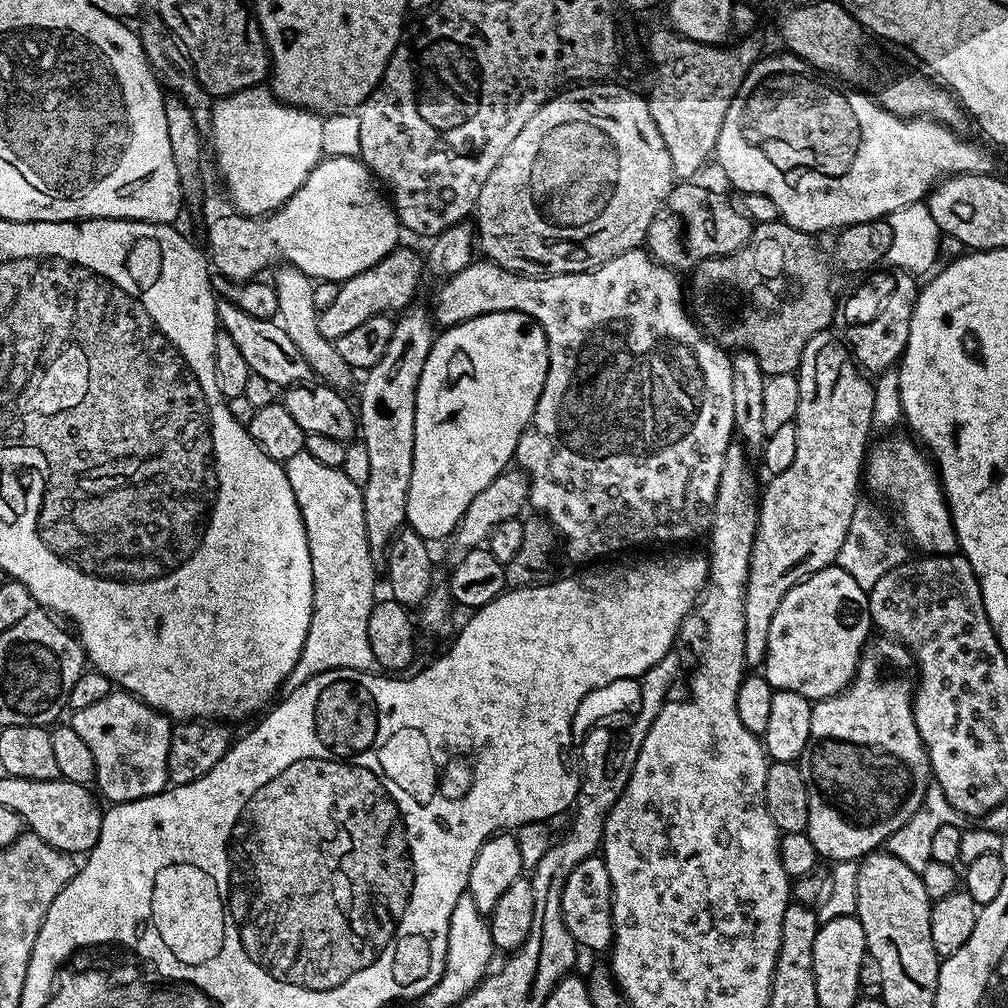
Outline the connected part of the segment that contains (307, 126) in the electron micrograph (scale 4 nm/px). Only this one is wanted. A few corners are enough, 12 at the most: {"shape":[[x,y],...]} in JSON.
{"shape":[[257,86],[212,105],[237,213],[275,212],[316,169],[323,119]]}

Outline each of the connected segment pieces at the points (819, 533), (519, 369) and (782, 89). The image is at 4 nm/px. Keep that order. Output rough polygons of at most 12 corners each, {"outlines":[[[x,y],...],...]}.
{"outlines":[[[834,332],[806,342],[798,451],[758,500],[744,662],[789,590],[836,564],[874,384]],[[521,312],[433,339],[406,524],[429,542],[513,463],[547,373]],[[765,55],[714,160],[794,230],[887,218],[984,147]]]}

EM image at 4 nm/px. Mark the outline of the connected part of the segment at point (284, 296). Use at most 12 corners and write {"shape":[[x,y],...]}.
{"shape":[[277,267],[278,322],[317,381],[348,390],[354,369],[318,330],[312,277]]}

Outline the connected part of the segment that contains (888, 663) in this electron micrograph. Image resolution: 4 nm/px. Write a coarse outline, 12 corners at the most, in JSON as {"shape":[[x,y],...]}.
{"shape":[[883,634],[812,706],[817,857],[859,861],[932,780],[916,657]]}

